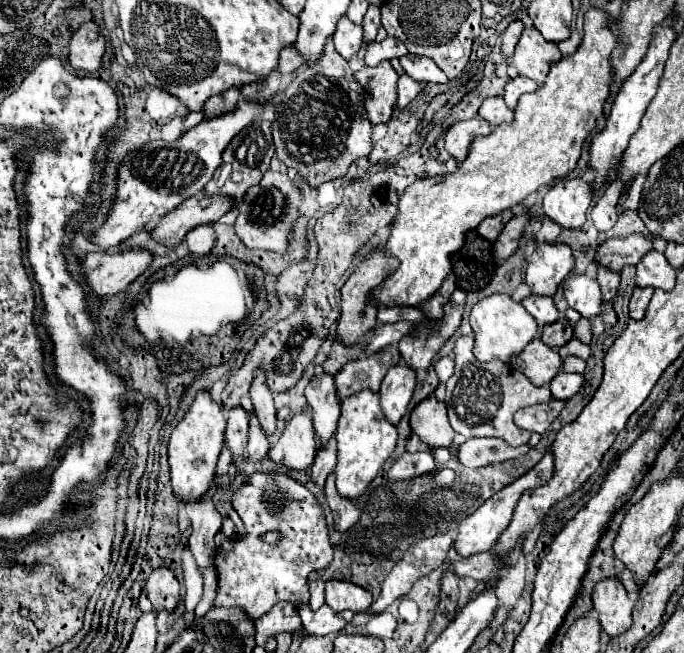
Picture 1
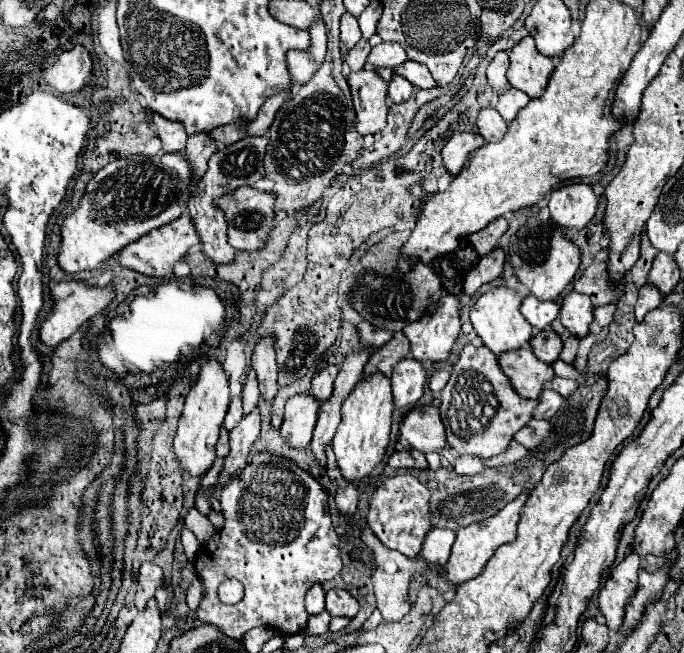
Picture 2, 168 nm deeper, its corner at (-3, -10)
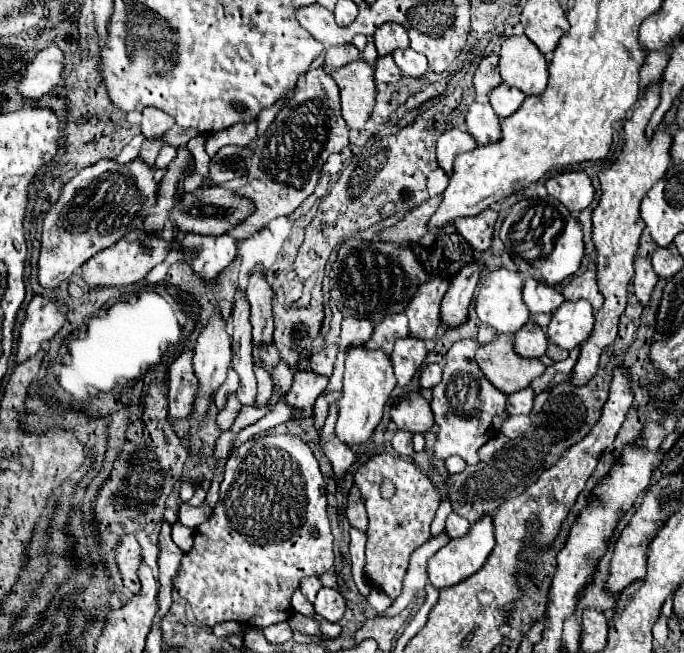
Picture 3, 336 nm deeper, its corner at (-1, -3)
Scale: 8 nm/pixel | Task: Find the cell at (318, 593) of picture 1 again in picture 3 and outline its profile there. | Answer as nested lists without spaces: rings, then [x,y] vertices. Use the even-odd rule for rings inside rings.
[[[305,577],[305,581],[301,581],[301,591],[311,603],[315,601],[315,595],[319,589],[321,589],[321,581],[317,577]]]

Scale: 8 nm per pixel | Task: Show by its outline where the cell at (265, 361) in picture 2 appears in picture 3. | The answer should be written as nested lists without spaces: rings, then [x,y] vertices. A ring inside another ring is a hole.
[[[253,273],[245,289],[247,301],[251,303],[251,325],[253,325],[253,343],[267,347],[273,343],[273,313],[271,297],[273,289],[263,273]]]

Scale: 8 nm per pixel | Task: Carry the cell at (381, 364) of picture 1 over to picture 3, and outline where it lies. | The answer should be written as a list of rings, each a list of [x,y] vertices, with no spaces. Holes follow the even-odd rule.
[[[403,313],[399,315],[387,315],[381,323],[375,325],[373,337],[365,343],[367,349],[383,349],[387,355],[393,351],[393,345],[397,339],[409,337],[407,317]]]

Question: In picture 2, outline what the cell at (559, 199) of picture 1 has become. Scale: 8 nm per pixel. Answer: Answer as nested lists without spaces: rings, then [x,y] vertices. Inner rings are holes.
[[[565,184],[551,192],[549,198],[551,218],[563,228],[585,228],[595,216],[597,196],[589,184]]]

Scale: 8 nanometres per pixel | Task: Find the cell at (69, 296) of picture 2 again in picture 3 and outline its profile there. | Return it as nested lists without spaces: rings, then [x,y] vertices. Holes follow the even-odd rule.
[[[35,295],[27,307],[27,317],[21,325],[19,343],[17,343],[17,363],[33,357],[43,343],[51,341],[55,333],[65,325],[67,313],[59,313],[59,303],[53,299],[45,299],[43,295]]]

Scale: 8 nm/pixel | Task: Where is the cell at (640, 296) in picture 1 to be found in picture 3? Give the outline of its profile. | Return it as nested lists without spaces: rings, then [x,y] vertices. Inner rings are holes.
[[[635,259],[635,277],[633,277],[633,285],[635,285],[635,295],[641,301],[641,305],[647,305],[647,301],[651,299],[651,293],[657,285],[657,275],[651,267],[649,259]]]

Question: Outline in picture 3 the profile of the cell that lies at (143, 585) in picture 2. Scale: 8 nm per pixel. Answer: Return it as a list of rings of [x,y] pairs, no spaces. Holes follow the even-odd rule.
[[[125,535],[117,547],[117,565],[123,577],[123,585],[125,589],[129,589],[131,593],[139,593],[141,583],[137,577],[137,569],[143,561],[141,555],[141,545],[137,543],[137,539],[133,535]]]

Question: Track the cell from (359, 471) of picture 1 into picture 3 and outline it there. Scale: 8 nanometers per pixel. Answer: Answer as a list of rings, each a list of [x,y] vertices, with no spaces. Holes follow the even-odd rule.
[[[363,347],[349,349],[347,359],[345,359],[343,397],[337,403],[339,405],[339,417],[337,417],[335,433],[337,433],[339,441],[349,445],[351,449],[367,443],[373,437],[377,425],[381,423],[385,403],[389,401],[395,385],[397,383],[395,383],[395,375],[391,369],[391,361],[381,349],[375,349],[375,351],[369,351]]]

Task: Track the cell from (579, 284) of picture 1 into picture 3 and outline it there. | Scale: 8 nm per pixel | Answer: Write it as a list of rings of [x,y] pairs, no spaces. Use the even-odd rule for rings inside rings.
[[[563,301],[553,313],[547,337],[563,349],[573,349],[589,339],[593,321],[593,307],[589,301]]]

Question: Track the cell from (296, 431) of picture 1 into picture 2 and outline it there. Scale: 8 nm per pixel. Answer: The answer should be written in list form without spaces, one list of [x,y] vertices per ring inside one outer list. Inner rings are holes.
[[[295,394],[285,404],[285,416],[281,424],[281,436],[293,448],[307,448],[317,422],[321,404],[311,394]]]

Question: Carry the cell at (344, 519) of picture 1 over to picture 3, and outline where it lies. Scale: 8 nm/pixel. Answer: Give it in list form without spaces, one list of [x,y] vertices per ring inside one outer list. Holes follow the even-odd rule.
[[[331,405],[329,415],[325,419],[323,431],[321,431],[321,449],[327,455],[327,459],[333,465],[333,471],[339,479],[347,475],[347,471],[355,465],[355,453],[347,445],[343,445],[335,435],[335,421],[337,421],[337,405]]]

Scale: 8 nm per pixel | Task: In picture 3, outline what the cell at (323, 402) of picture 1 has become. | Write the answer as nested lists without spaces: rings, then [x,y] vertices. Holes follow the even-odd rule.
[[[327,347],[327,349],[319,351],[319,353],[313,353],[311,363],[309,363],[311,371],[315,371],[317,375],[323,375],[323,377],[331,377],[335,355],[337,355],[335,347]]]

